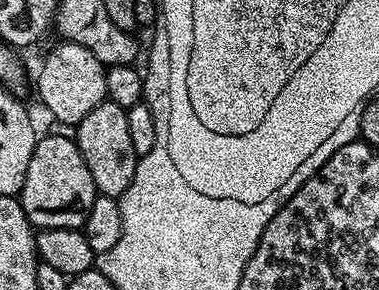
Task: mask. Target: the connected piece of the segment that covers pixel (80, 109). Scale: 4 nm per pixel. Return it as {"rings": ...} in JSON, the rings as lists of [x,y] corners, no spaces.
{"rings":[[[57,42],[57,45],[46,54],[45,61],[42,62],[41,69],[37,72],[37,96],[41,99],[42,106],[59,123],[70,124],[70,126],[79,125],[83,122],[83,118],[87,118],[87,114],[91,114],[91,110],[95,110],[95,106],[99,106],[107,99],[105,94],[107,90],[105,70],[106,65],[101,64],[99,58],[95,58],[95,54],[91,54],[91,50],[87,50],[87,46]]]}

